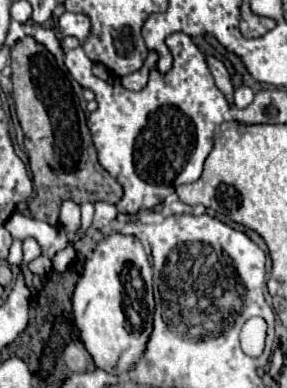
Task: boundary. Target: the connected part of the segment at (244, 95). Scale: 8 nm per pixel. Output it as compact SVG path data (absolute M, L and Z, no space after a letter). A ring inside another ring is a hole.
M239 86L239 88L235 90L235 106L245 108L245 106L249 106L251 102L253 102L253 90L251 90L249 86Z

